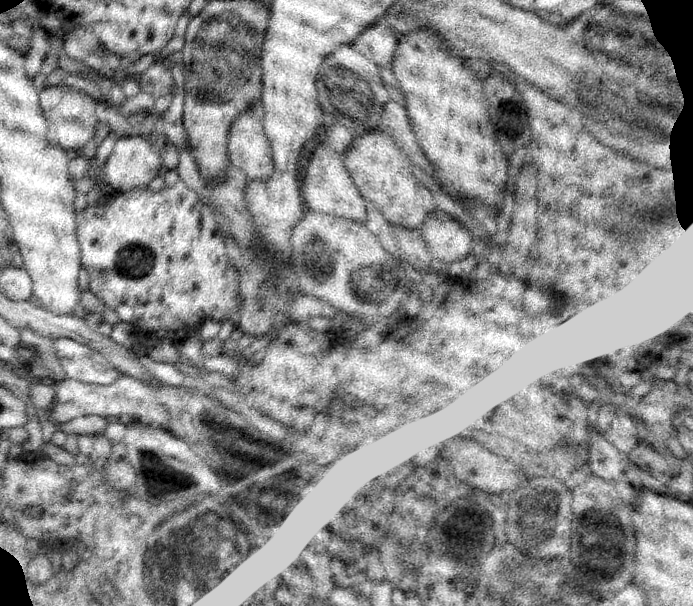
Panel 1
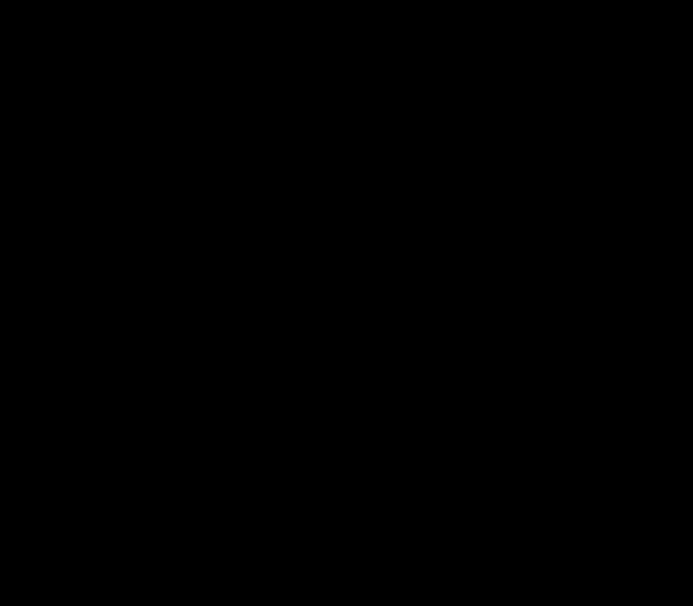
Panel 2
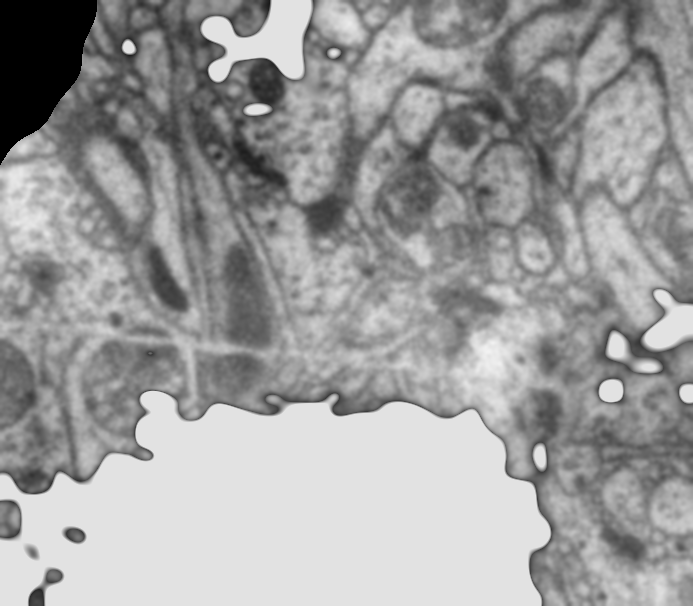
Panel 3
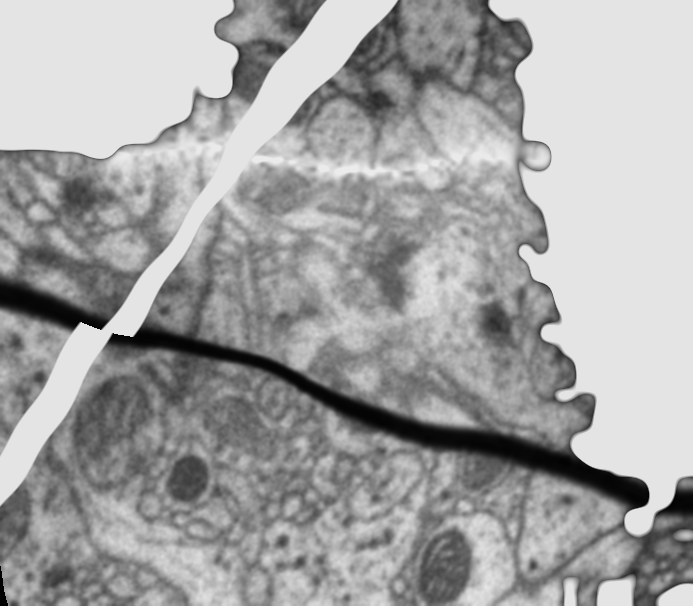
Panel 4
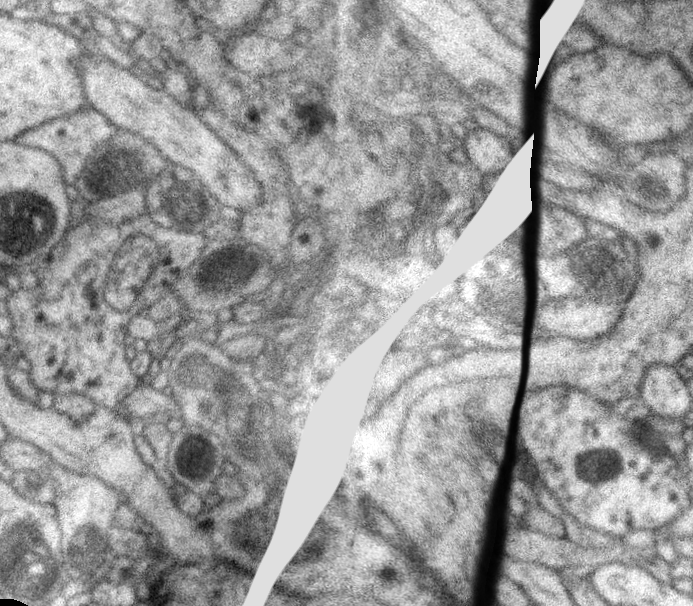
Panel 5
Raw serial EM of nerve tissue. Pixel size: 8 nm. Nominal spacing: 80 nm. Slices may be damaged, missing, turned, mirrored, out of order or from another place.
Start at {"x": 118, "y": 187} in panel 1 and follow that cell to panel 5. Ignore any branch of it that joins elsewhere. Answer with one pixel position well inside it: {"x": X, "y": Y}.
{"x": 663, "y": 391}

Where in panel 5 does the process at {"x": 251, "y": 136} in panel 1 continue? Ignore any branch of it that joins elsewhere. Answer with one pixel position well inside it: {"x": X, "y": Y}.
{"x": 578, "y": 320}

